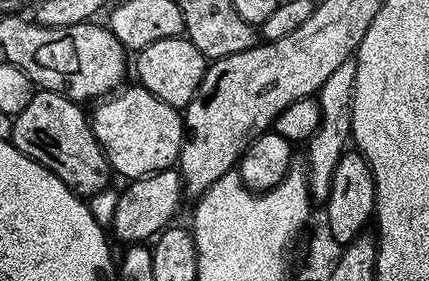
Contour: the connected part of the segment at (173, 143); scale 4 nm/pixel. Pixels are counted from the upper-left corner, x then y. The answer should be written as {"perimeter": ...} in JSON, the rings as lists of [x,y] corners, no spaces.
{"perimeter":[[[131,84],[100,100],[94,106],[95,114],[92,112],[89,117],[91,130],[101,143],[112,170],[118,176],[120,173],[123,179],[143,177],[147,173],[172,168],[178,162],[185,136],[183,113],[180,110],[157,99],[157,95],[142,85]]]}

